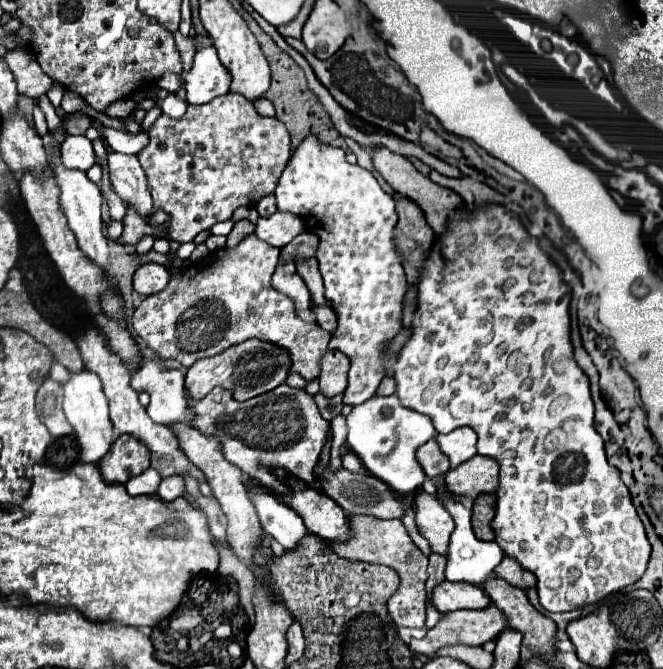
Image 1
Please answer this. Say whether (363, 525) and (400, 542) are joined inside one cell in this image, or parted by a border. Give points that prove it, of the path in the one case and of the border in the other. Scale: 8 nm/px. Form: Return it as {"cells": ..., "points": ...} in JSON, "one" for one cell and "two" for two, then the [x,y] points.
{"cells":"one","points":[[393,532]]}

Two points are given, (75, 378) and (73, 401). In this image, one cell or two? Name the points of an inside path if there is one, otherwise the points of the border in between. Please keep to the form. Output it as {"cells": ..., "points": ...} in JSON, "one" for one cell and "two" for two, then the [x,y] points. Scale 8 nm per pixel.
{"cells":"one","points":[[77,390]]}

